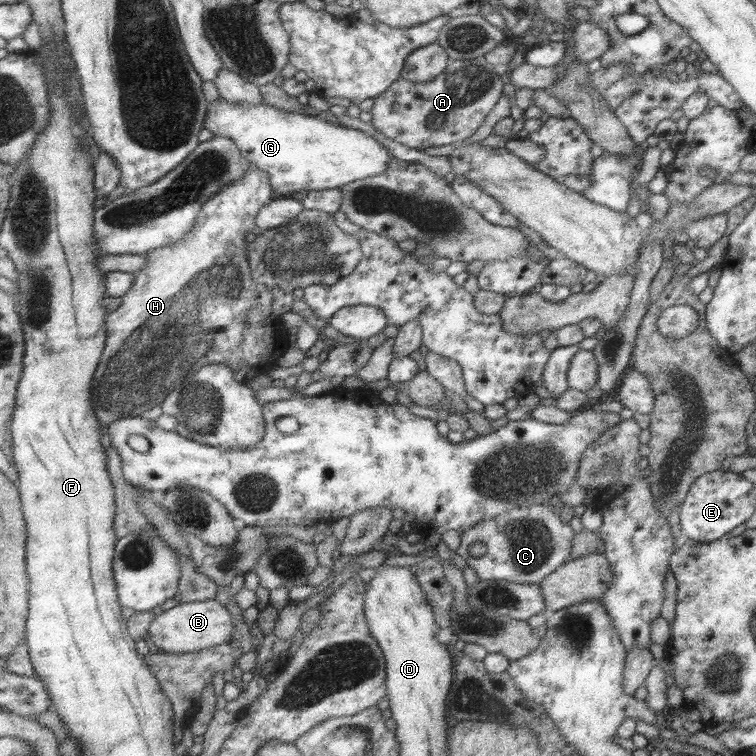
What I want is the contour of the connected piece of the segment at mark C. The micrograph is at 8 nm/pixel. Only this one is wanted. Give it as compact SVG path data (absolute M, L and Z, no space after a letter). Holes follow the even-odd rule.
M538 504L528 508L514 508L480 522L462 534L457 553L474 568L481 580L505 581L515 584L540 584L562 566L572 553L576 534L570 524L562 522L554 514L550 504ZM477 542L486 544L482 557L474 556L472 548Z

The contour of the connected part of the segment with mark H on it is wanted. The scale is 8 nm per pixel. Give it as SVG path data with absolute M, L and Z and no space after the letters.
M254 165L246 175L232 181L206 203L190 233L179 242L148 254L148 263L137 272L136 283L123 296L118 310L110 311L106 319L111 334L94 379L94 406L104 428L117 419L139 417L146 410L164 404L169 394L178 390L192 372L208 364L228 364L244 383L260 374L269 374L284 352L294 346L293 333L273 317L274 292L254 278L250 244L246 238L256 230L262 209L278 197L270 173Z

